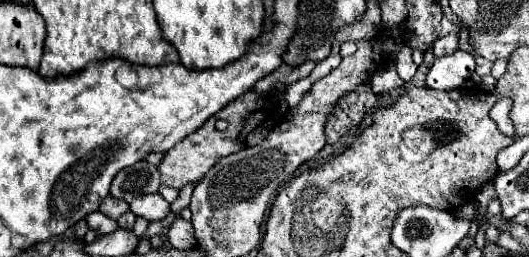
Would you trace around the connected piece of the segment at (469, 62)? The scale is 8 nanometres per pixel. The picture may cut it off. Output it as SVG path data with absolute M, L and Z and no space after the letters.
M457 49L443 59L435 59L433 67L427 73L427 87L433 89L457 89L461 87L475 71L475 57L467 51Z

